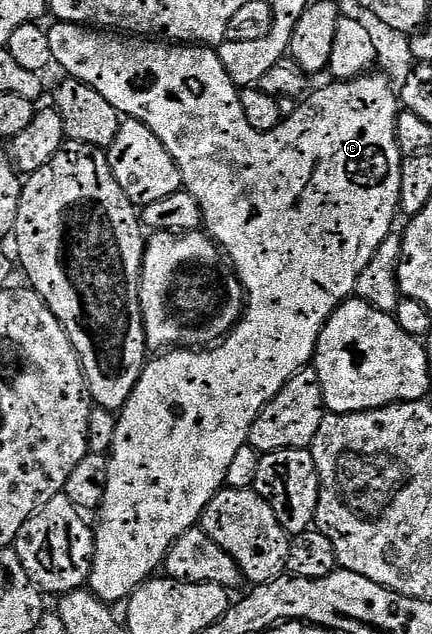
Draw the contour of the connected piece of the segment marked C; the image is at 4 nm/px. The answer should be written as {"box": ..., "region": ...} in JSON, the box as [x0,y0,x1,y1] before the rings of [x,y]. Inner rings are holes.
{"box":[46,21,404,604],"region":[[[55,21],[53,25],[54,27],[49,27],[49,29],[46,30],[46,35],[48,36],[48,44],[52,44],[52,56],[54,57],[54,62],[57,63],[57,65],[62,65],[63,68],[67,70],[65,73],[69,75],[69,77],[80,80],[84,84],[91,86],[96,92],[100,92],[100,96],[104,96],[104,100],[108,100],[108,104],[112,104],[112,108],[116,108],[119,115],[125,116],[126,118],[134,118],[137,122],[143,122],[145,126],[152,128],[152,132],[164,144],[164,148],[168,148],[172,160],[180,168],[180,172],[182,173],[183,187],[200,204],[205,233],[209,234],[210,237],[218,243],[219,247],[221,247],[221,249],[228,255],[234,273],[237,274],[238,279],[242,281],[242,288],[244,291],[244,309],[242,311],[242,317],[238,319],[233,330],[231,330],[221,342],[217,343],[213,348],[171,348],[165,352],[159,353],[157,356],[151,357],[142,370],[142,375],[136,384],[136,388],[132,392],[132,396],[127,400],[126,405],[122,407],[120,413],[117,415],[117,418],[119,418],[118,427],[114,430],[114,451],[109,451],[108,454],[110,460],[110,467],[108,468],[108,484],[106,485],[106,491],[104,492],[104,500],[96,511],[98,526],[96,522],[96,529],[94,530],[94,566],[90,570],[88,588],[102,602],[107,604],[115,604],[114,602],[119,602],[119,604],[122,604],[129,599],[130,595],[133,594],[139,586],[144,585],[145,582],[149,582],[151,578],[159,573],[160,567],[165,563],[168,552],[172,548],[172,544],[176,540],[180,540],[180,536],[184,536],[184,532],[195,529],[195,527],[201,523],[202,513],[206,511],[210,501],[217,496],[219,490],[226,486],[228,464],[232,464],[236,452],[240,452],[240,448],[249,443],[250,429],[252,428],[254,421],[258,418],[258,413],[261,412],[261,410],[264,409],[264,407],[266,407],[280,391],[282,391],[284,384],[288,384],[288,380],[292,380],[292,376],[296,376],[299,372],[307,369],[307,367],[311,365],[314,349],[316,348],[318,337],[324,328],[324,324],[330,321],[332,312],[336,312],[338,305],[341,302],[346,301],[347,298],[351,297],[351,295],[357,291],[360,272],[364,272],[364,268],[368,268],[368,260],[372,260],[372,256],[376,256],[376,248],[380,248],[380,244],[384,244],[384,240],[395,229],[394,217],[399,217],[400,214],[398,208],[398,201],[400,200],[400,168],[402,167],[402,159],[404,157],[402,150],[397,144],[397,118],[400,113],[400,98],[391,86],[389,79],[387,79],[381,72],[364,74],[361,78],[354,78],[350,82],[334,80],[329,83],[331,86],[326,86],[323,90],[316,91],[315,94],[313,94],[313,92],[307,93],[304,100],[298,102],[296,112],[292,112],[292,116],[285,118],[275,130],[269,130],[268,132],[261,134],[260,132],[256,132],[256,128],[252,128],[252,124],[248,124],[248,120],[244,120],[244,108],[240,108],[239,87],[235,86],[234,81],[228,76],[228,72],[224,72],[224,64],[220,64],[217,49],[201,44],[163,44],[161,41],[147,40],[142,36],[127,36],[122,32],[111,32],[106,28],[80,26],[76,22]]]}

